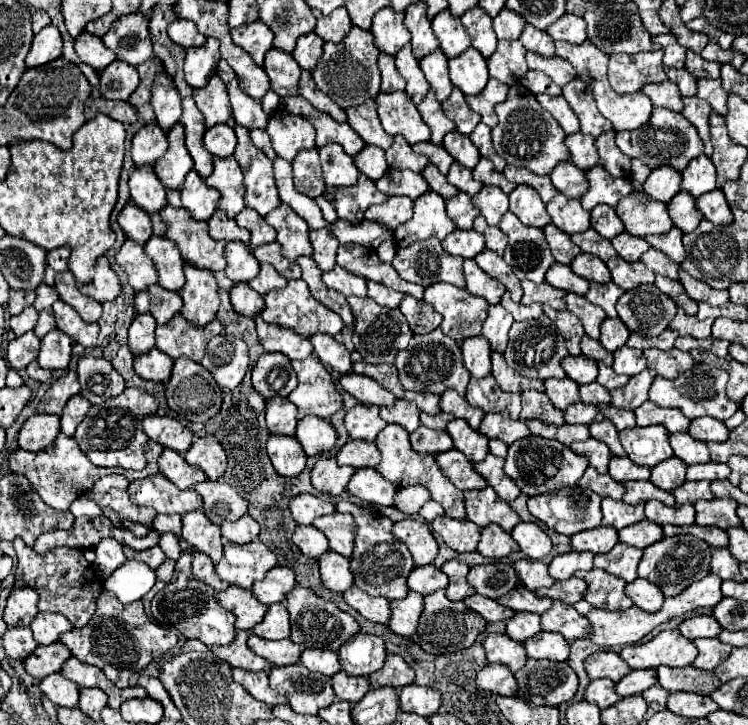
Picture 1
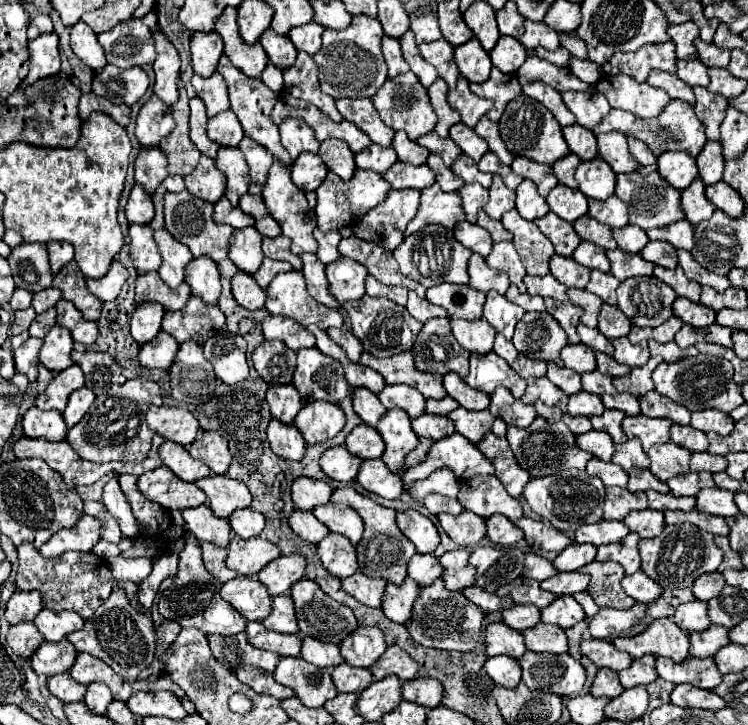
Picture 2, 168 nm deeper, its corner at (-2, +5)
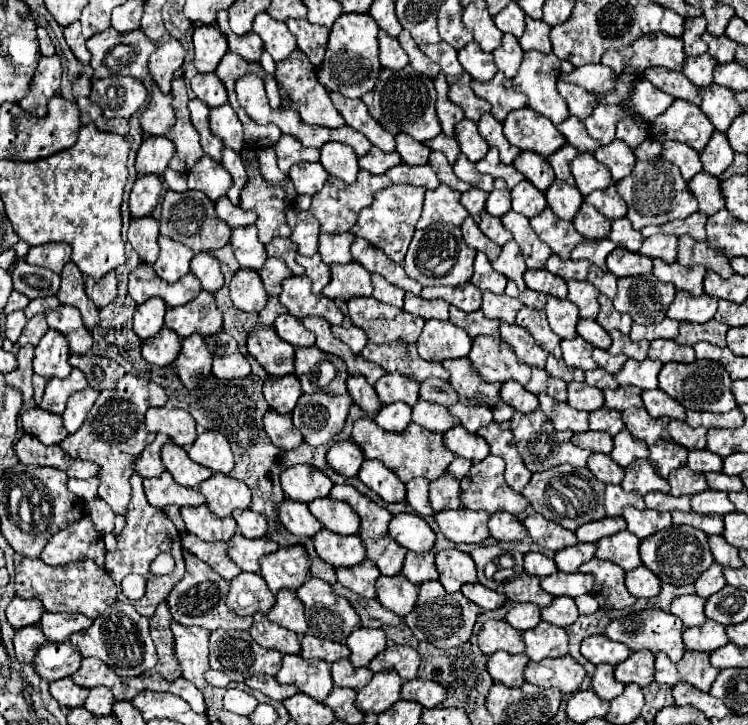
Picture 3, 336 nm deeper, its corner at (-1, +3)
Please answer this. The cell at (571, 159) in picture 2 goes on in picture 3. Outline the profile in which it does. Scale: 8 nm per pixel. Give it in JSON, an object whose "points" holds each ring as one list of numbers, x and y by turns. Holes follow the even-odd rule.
{"points":[[565,145,563,149,555,151,551,157,547,157,547,161,551,163,555,175,559,181,565,181,569,185,575,185,573,175,571,175,571,161,577,157,577,149,571,145]]}

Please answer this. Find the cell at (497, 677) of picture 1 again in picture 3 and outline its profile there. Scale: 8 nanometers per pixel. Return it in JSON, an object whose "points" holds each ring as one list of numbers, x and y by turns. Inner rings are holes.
{"points":[[495,651,487,661,487,671,495,683,505,687,519,687,523,685,523,669,527,665,525,655,513,655,505,651]]}

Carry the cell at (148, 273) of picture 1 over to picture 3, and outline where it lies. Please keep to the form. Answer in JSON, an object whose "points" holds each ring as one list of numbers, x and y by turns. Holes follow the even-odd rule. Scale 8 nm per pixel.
{"points":[[153,217,133,219,129,225,127,239,133,245,133,249,139,253,141,261,147,265,153,265,159,257,157,235,159,235,159,223]]}

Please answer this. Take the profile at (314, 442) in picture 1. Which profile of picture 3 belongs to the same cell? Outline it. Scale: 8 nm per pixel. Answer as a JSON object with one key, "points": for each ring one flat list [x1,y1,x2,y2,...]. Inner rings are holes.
{"points":[[301,395,293,409,293,423,303,433,311,447,329,443,345,427,351,407,351,397,345,395]]}

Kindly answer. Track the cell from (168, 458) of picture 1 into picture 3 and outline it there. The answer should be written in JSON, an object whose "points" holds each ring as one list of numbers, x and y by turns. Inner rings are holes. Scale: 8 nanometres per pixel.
{"points":[[167,441,163,445,161,459,163,459,167,471,173,475,173,479,187,487,197,487,199,483,203,483,205,479,209,479,213,475,211,469,191,461,189,455,185,453,185,449,175,445,173,441]]}

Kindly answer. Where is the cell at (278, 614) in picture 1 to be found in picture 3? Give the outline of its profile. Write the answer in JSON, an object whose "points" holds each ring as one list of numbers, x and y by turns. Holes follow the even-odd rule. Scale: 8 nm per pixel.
{"points":[[279,591,275,595,275,607,267,613,267,619,279,623,279,627,287,627,297,635,307,633,303,603,295,595,295,591]]}

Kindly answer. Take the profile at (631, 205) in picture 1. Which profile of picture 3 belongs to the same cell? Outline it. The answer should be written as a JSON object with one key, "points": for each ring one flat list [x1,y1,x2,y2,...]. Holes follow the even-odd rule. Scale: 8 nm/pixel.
{"points":[[661,157,655,161,637,161,633,173,617,181,617,193,627,203,627,219,637,231,641,231,641,227,647,225,663,225,667,221,685,219,697,211,697,203,691,199,687,183,679,175,679,169]]}

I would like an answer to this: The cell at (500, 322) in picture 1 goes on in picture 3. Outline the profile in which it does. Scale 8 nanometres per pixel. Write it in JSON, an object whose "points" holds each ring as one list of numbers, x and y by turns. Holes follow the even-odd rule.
{"points":[[483,291,481,311,487,315,487,319,497,319,497,321,513,325,515,323,515,315,517,315,517,311,521,307,523,307,523,303,519,299,511,299,505,293,495,295,491,291]]}

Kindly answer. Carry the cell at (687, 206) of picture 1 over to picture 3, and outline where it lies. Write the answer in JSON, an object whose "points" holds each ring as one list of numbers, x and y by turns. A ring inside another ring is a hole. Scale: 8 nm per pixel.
{"points":[[705,171,695,175,695,179,691,179,689,191,699,203,699,213,707,217,715,215,725,205,723,197,719,195,719,179,715,179,713,175,707,175]]}

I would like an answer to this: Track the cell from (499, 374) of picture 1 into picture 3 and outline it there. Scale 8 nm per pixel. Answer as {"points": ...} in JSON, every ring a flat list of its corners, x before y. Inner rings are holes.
{"points":[[501,323,499,333,501,333,501,341,507,343,515,351,519,363,525,363,529,367,539,367,539,369,545,367,547,353,539,345,533,343,535,339,531,339,531,335,527,331,523,331,517,325]]}

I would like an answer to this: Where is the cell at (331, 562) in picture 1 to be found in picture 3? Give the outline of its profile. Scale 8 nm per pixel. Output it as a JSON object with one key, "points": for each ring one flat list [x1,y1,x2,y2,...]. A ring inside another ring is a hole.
{"points":[[321,529,321,533,313,537,313,543,315,543,317,555,325,563,333,565,335,569,353,567,365,559,365,551,363,551,363,543,359,535,341,537,333,531]]}

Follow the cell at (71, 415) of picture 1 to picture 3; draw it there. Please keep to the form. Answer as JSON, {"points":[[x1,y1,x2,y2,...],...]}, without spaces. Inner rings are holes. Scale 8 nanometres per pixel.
{"points":[[85,387,85,389,81,389,81,391,77,391,77,393,73,393,73,395,69,397,67,407,65,407,65,411,63,411,65,429,67,429,69,433,75,433,75,431,81,427,81,423,85,421,89,409,93,407,97,395,99,395,99,393,97,393,95,389]]}

